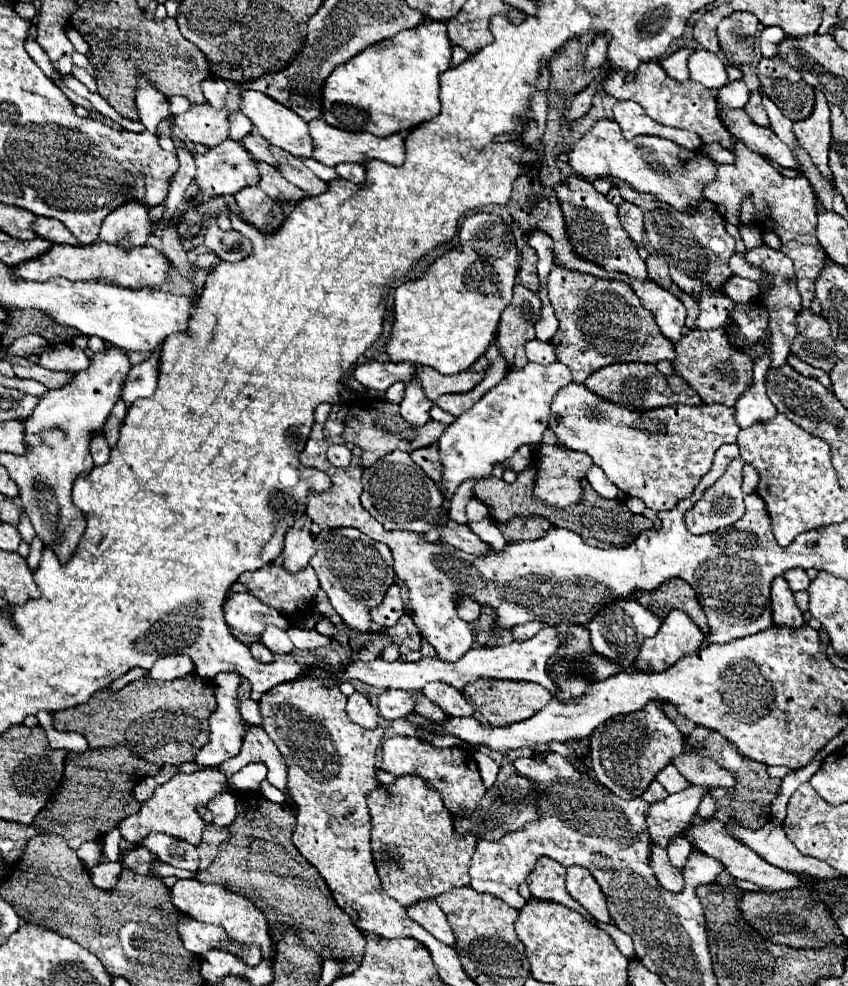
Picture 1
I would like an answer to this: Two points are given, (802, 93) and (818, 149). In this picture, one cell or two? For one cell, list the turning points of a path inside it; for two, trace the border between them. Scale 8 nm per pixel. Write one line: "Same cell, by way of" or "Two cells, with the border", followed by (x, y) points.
Two cells, with the border (793, 121), (803, 120), (811, 114), (811, 111), (813, 110), (815, 104), (815, 89)

